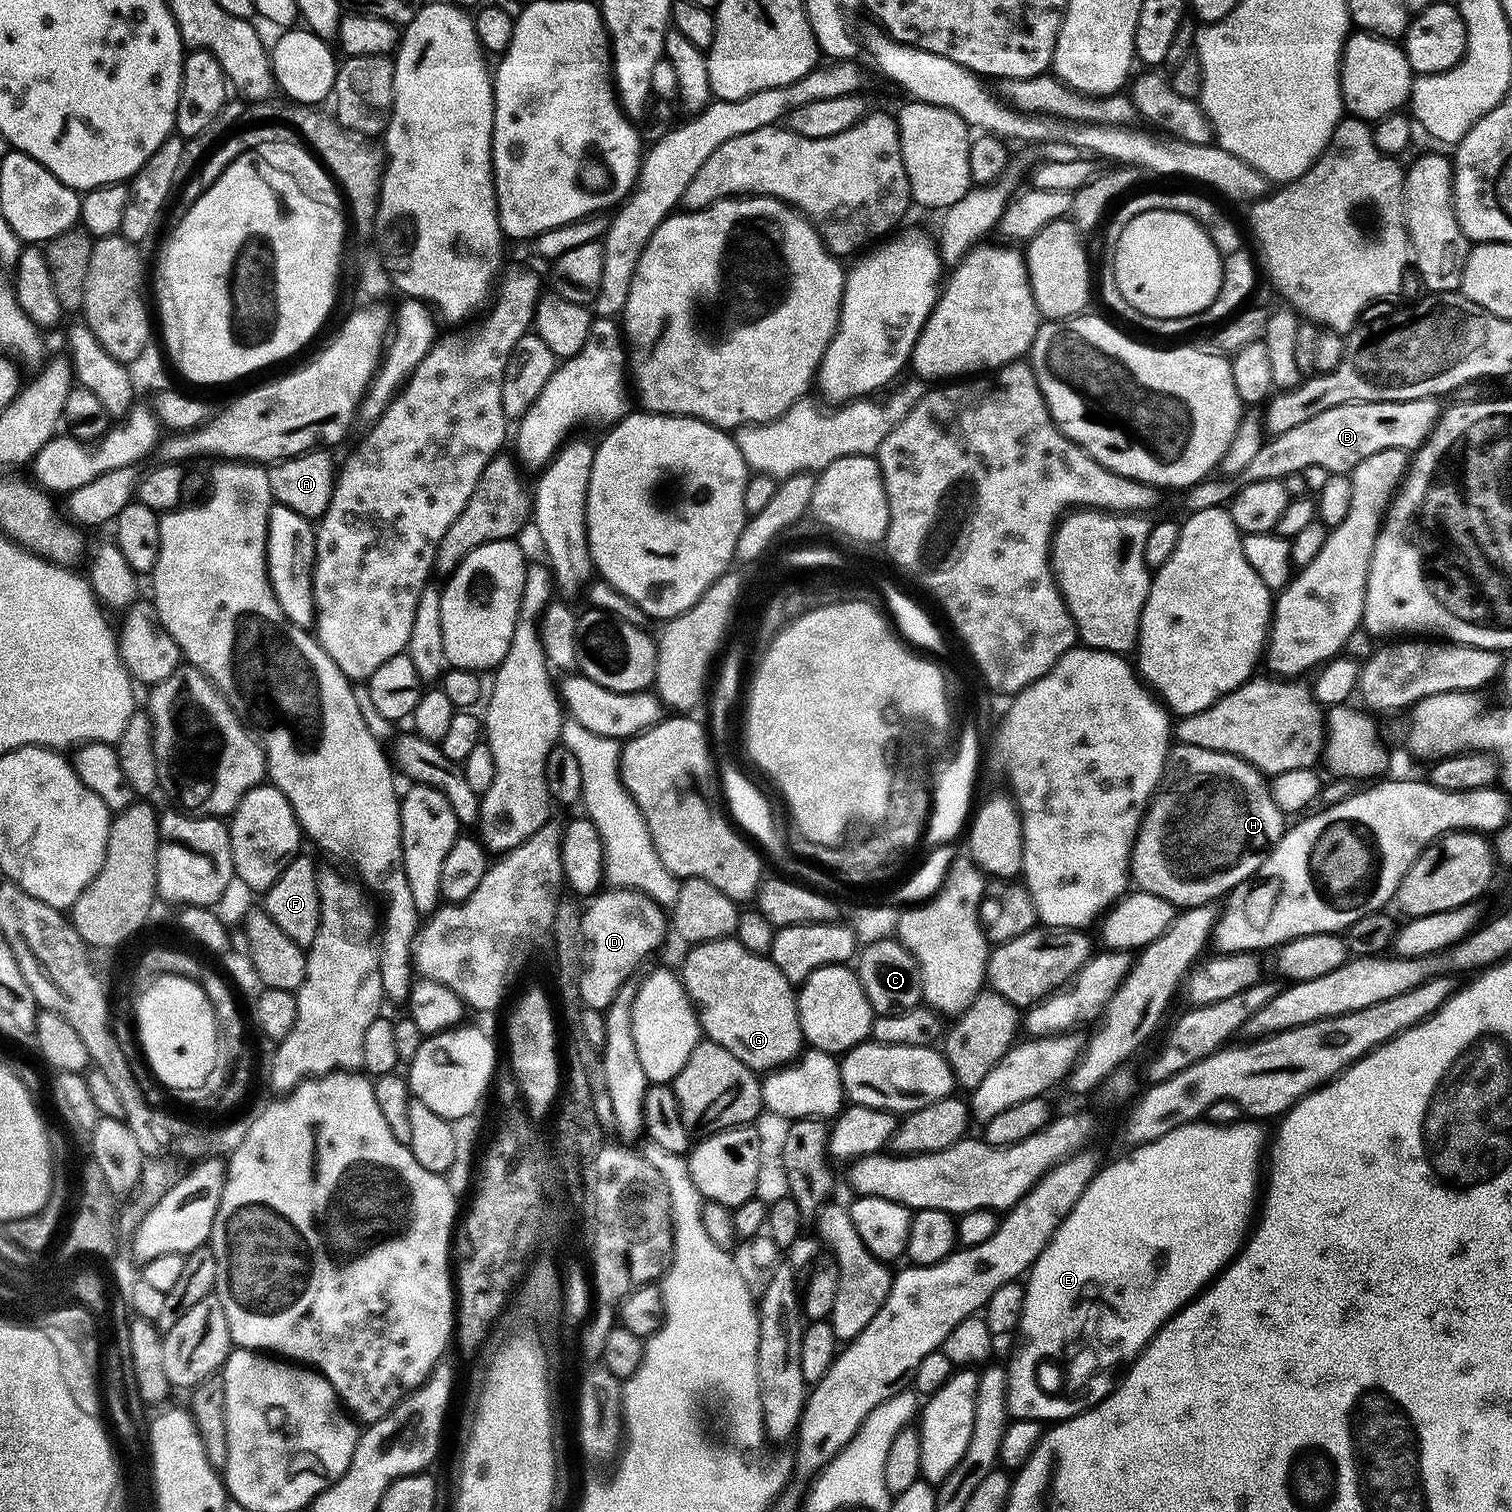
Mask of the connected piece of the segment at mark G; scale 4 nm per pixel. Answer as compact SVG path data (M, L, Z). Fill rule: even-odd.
M736 938L698 944L688 950L680 977L696 1006L703 1035L734 1054L757 1074L770 1074L795 1063L806 1046L801 1028L800 1007L795 985L766 956L754 955Z

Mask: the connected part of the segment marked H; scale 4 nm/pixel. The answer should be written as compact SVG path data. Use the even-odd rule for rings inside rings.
M1177 743L1168 755L1167 771L1164 774L1164 779L1161 781L1155 796L1152 797L1147 808L1147 815L1141 822L1140 832L1137 834L1136 844L1133 846L1131 879L1139 891L1153 895L1155 898L1165 899L1177 910L1207 908L1215 905L1217 903L1215 900L1221 899L1220 901L1223 901L1238 885L1249 883L1253 878L1259 877L1262 866L1268 861L1268 856L1276 847L1276 843L1284 837L1285 831L1286 817L1284 811L1274 802L1269 781L1259 768L1247 764L1242 758L1231 756L1225 752L1202 750L1198 746L1186 746Z

